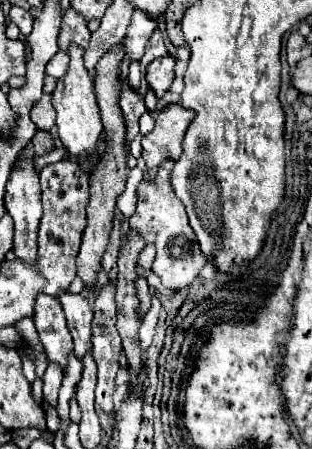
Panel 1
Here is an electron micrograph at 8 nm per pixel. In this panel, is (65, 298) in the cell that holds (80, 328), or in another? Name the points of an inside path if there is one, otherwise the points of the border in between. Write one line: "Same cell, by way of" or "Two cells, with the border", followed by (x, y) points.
Same cell, by way of (77, 313)

